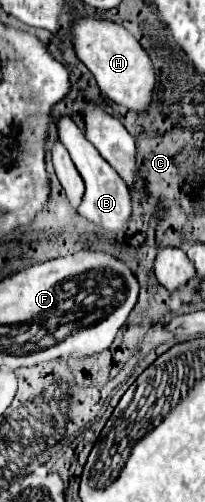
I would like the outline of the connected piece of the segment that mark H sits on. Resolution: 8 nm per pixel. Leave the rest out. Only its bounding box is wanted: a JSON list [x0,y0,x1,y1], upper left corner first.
[70,17,154,111]

